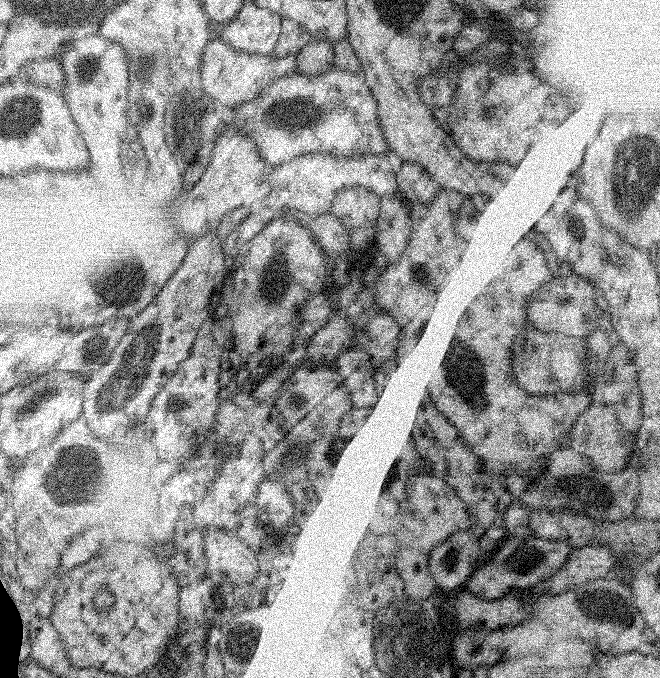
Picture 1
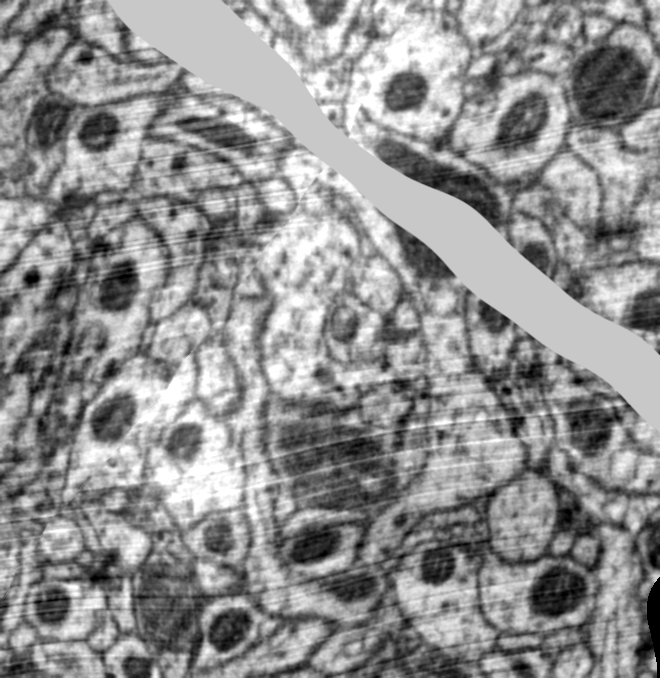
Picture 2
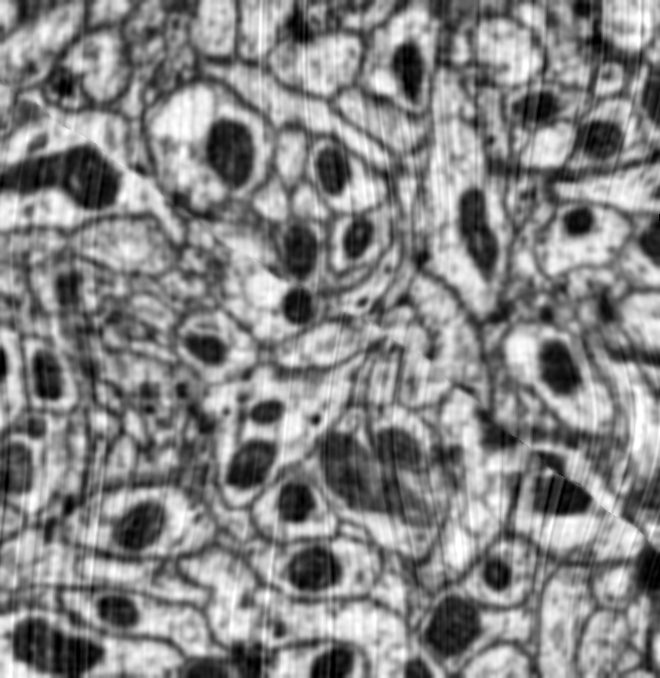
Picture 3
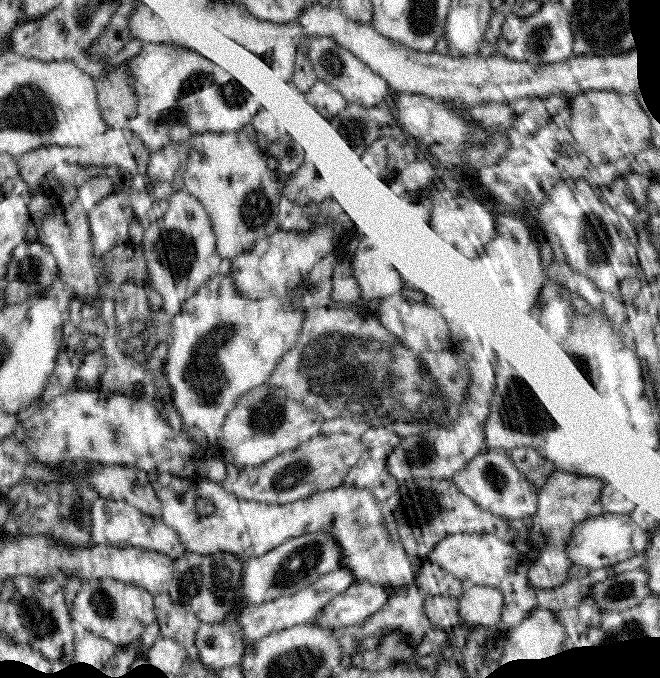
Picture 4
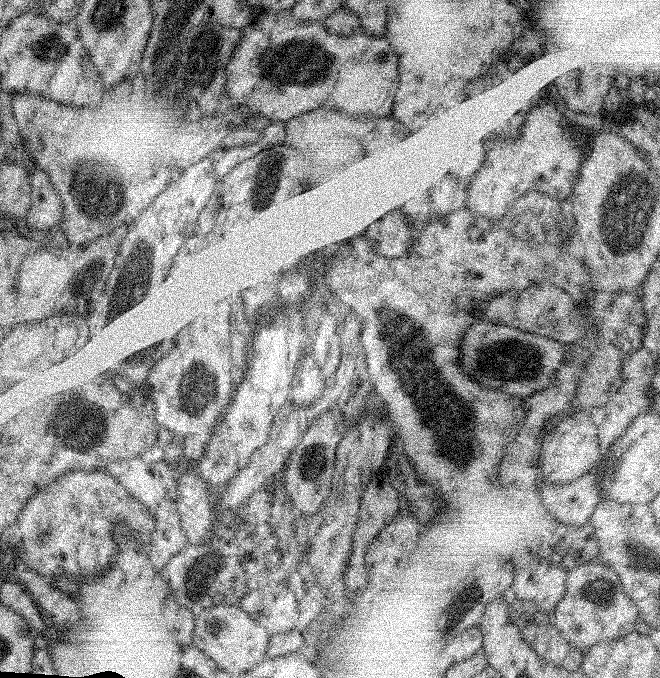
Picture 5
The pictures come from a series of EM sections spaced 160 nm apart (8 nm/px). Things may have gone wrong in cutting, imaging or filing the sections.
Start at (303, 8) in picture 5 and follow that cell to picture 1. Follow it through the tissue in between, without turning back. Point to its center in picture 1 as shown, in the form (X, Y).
(293, 39)

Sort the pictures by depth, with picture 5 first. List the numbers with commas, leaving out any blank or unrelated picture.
5, 1, 2, 4, 3

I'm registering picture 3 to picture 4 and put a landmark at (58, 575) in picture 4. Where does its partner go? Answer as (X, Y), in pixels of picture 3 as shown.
(62, 669)

